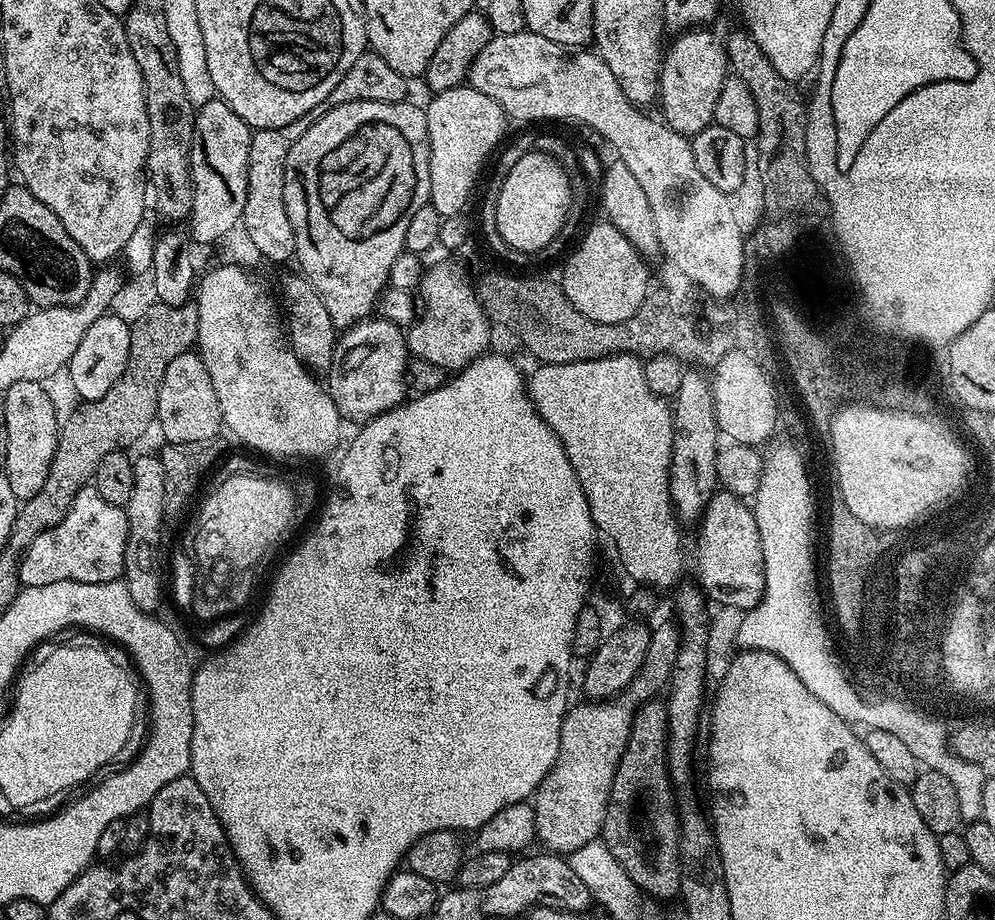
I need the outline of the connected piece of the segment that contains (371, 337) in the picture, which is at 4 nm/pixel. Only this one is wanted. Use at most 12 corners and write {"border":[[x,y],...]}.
{"border":[[399,325],[339,333],[326,390],[345,421],[404,403]]}

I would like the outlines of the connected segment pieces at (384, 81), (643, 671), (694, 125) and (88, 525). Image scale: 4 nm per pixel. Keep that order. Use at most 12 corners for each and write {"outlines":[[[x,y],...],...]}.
{"outlines":[[[366,50],[290,126],[253,131],[244,228],[258,255],[296,255],[290,146],[346,102],[401,103],[409,81]],[[655,625],[630,686],[569,707],[536,787],[536,834],[570,854],[604,831],[632,721],[682,647]],[[709,29],[681,31],[660,62],[658,108],[697,136],[730,75]],[[85,486],[20,559],[24,588],[124,575],[128,514]]]}

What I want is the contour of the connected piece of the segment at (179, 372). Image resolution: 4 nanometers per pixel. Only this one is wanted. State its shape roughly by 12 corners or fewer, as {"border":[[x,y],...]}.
{"border":[[178,354],[158,390],[155,423],[169,444],[222,432],[204,360]]}

